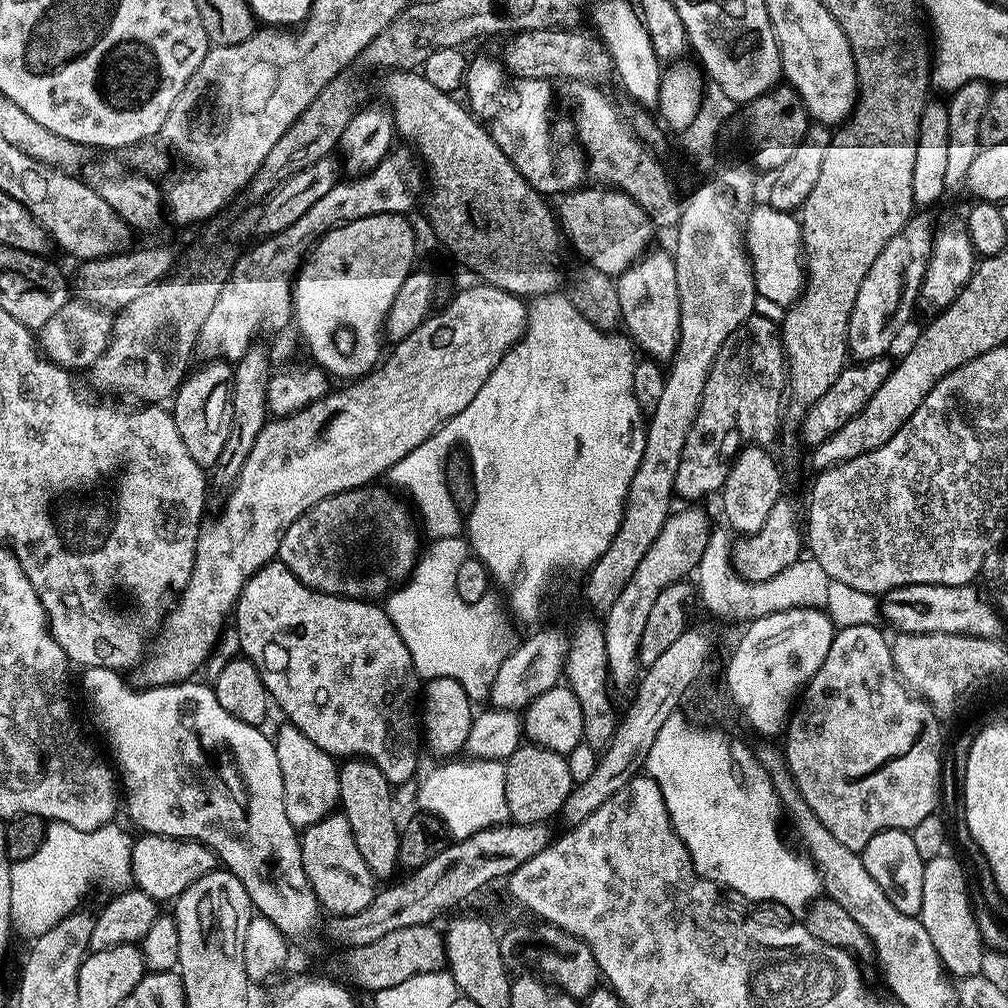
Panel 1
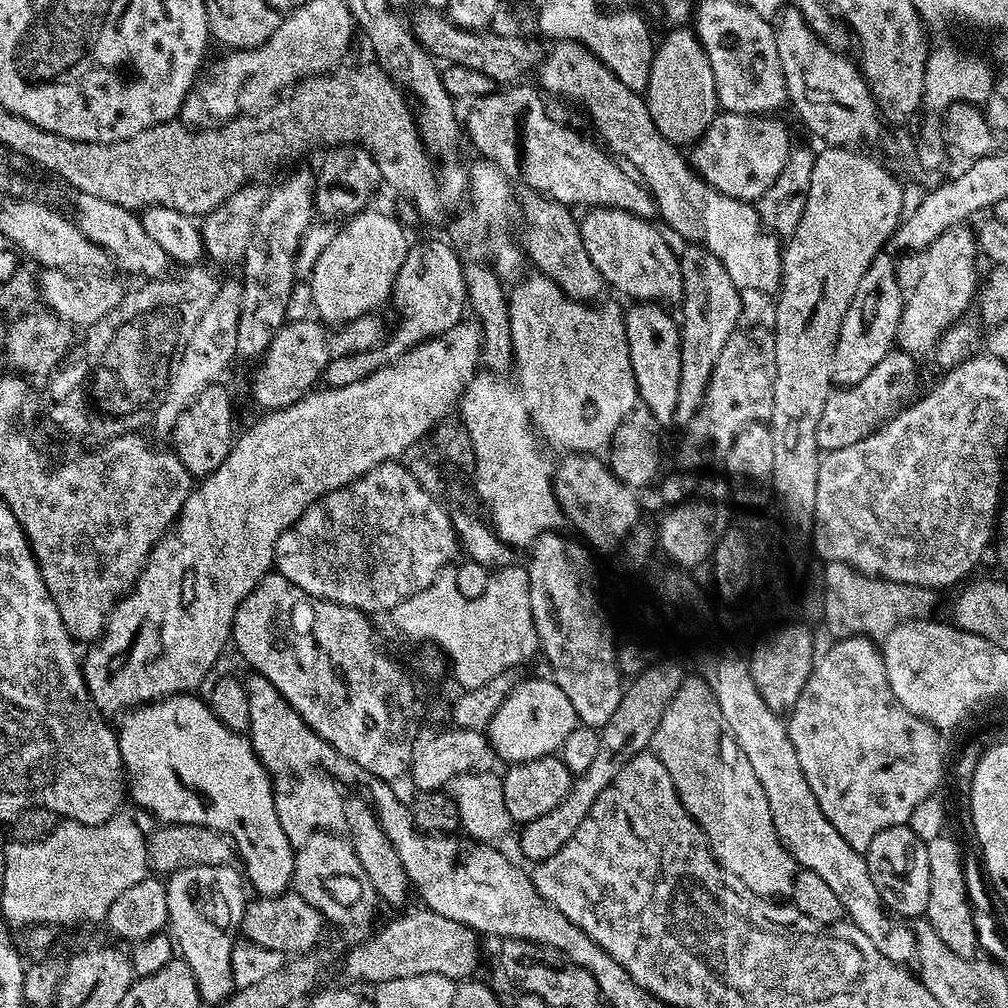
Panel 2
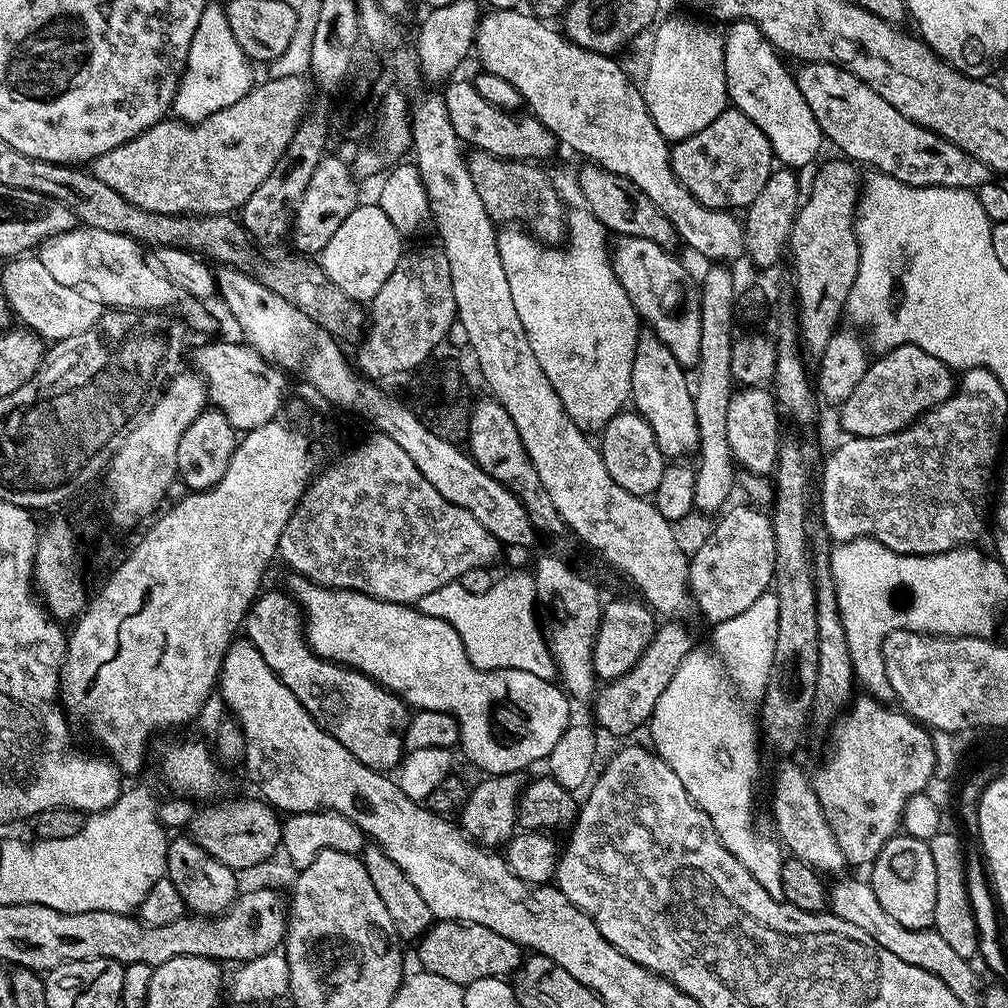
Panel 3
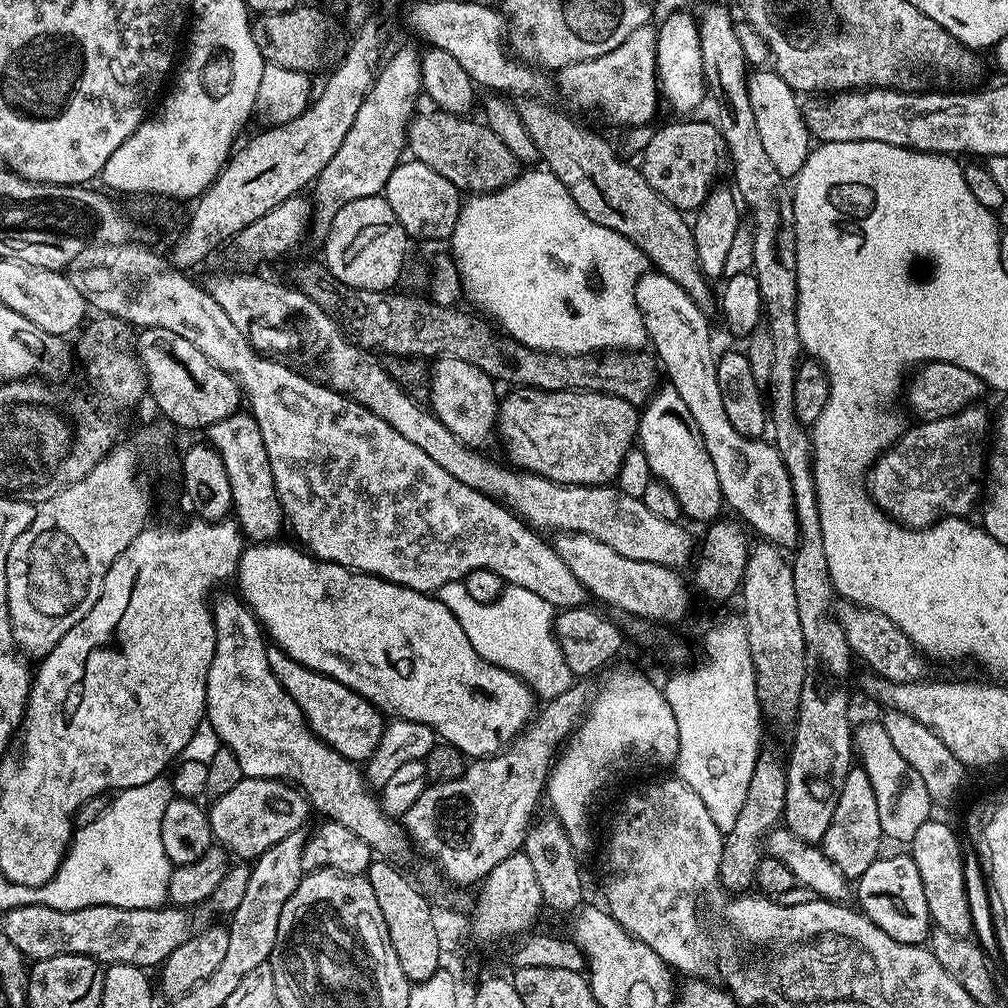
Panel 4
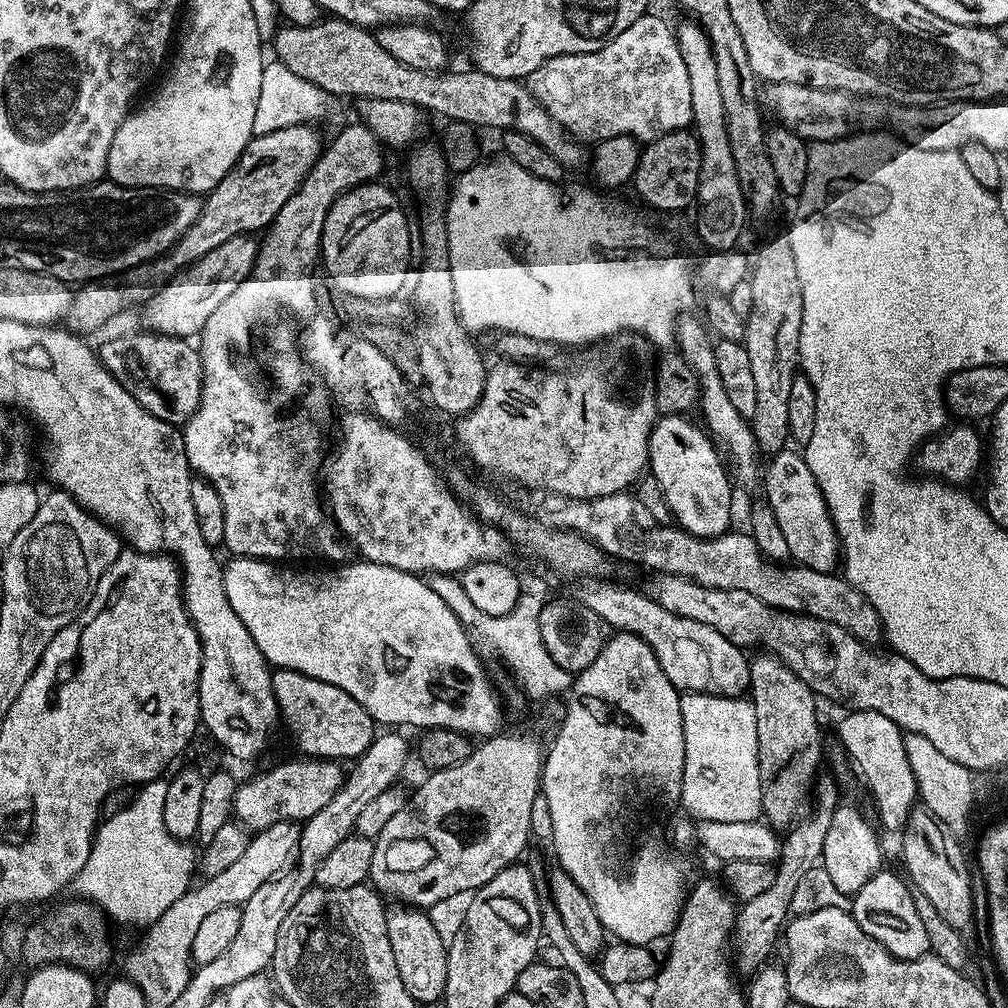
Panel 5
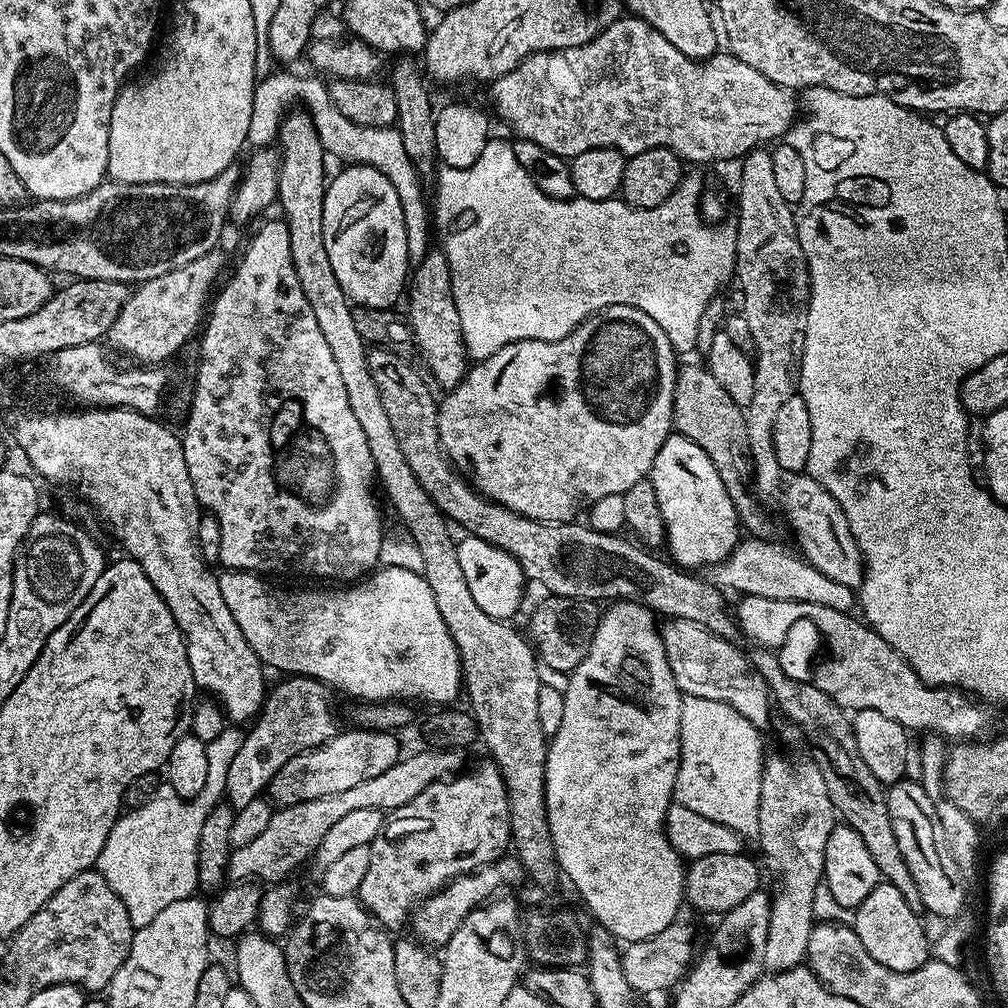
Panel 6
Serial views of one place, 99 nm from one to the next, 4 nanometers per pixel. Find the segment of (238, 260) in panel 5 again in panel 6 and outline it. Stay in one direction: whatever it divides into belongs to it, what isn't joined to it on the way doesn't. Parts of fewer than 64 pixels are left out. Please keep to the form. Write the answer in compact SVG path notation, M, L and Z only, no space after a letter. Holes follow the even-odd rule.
M213 250L202 254L202 258L198 258L194 262L186 262L186 266L178 266L178 270L158 274L158 278L143 281L137 287L140 288L137 292L136 289L129 291L122 310L118 310L118 318L114 318L114 324L110 326L106 337L107 343L117 353L120 351L125 352L128 356L133 356L136 359L133 361L140 366L160 366L168 362L164 360L170 359L191 338L195 330L197 333L197 330L201 327L206 316L206 309L210 304L210 297L217 287L216 279L219 278L220 271L223 268L223 254L220 253L220 250Z

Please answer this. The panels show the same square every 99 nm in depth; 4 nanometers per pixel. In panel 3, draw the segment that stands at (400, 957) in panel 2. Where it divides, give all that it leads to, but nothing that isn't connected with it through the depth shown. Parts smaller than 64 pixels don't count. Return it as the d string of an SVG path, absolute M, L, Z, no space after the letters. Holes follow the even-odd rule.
M435 921L425 929L418 946L418 956L427 971L442 974L461 986L482 977L508 976L524 960L523 949L512 939L481 924L461 921Z

